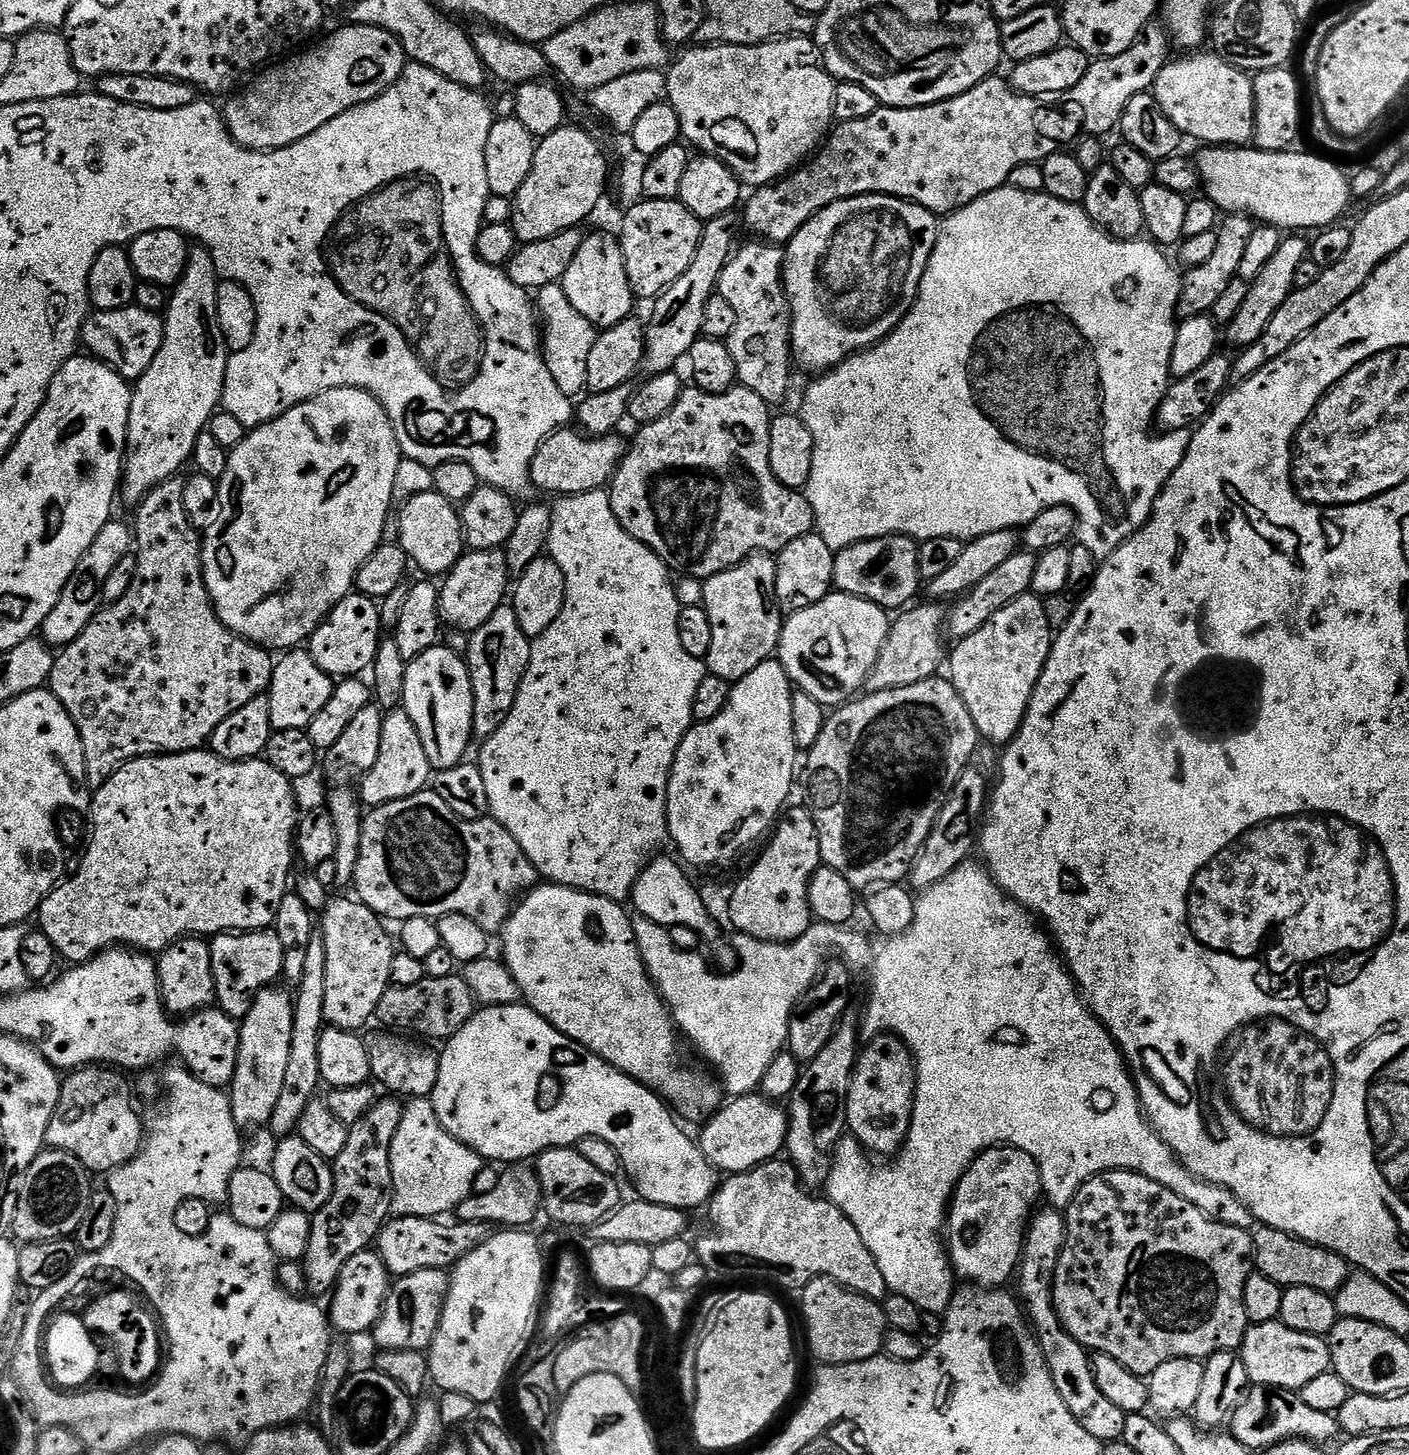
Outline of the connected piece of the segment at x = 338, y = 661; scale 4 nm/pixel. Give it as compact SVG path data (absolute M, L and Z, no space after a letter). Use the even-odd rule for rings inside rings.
M349 594L318 625L310 641L310 651L314 662L322 666L326 675L333 678L356 678L371 669L380 649L381 639L380 604L368 596Z

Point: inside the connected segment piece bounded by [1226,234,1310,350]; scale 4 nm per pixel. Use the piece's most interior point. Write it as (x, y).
(1272, 287)

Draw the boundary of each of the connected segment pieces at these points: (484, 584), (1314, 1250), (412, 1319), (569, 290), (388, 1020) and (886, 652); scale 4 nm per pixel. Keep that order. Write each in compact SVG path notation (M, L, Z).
M465 551L458 563L443 577L444 585L439 585L441 621L460 634L477 632L490 618L490 614L494 614L494 610L505 603L510 592L508 579L508 558L503 551Z
M1263 1226L1257 1227L1254 1232L1254 1268L1283 1289L1310 1286L1314 1290L1335 1294L1350 1279L1348 1261L1329 1248L1319 1248L1316 1244L1308 1244L1282 1230Z
M443 1268L418 1270L414 1274L399 1277L389 1287L382 1314L370 1333L371 1339L376 1339L377 1349L419 1352L428 1349L434 1342L434 1334L442 1318L449 1279L449 1273Z
M589 231L585 235L582 246L578 246L578 254L574 254L574 262L570 262L570 270L566 270L562 287L566 298L570 298L570 306L597 330L613 328L618 322L629 319L633 315L632 307L638 303L626 274L620 237L613 233L611 236L608 232Z
M453 974L446 978L425 978L414 986L397 988L389 986L384 989L382 1002L378 1002L375 1019L381 1020L383 1027L401 1034L411 1034L428 1042L440 1040L446 1042L478 1010L476 995L466 986L463 975Z
M917 603L915 606L901 611L897 615L901 615L897 620L895 617L891 621L888 637L882 646L878 662L868 676L866 685L868 692L898 690L902 686L914 686L914 682L933 679L939 673L936 672L939 668L941 671L946 660L946 648L944 652L946 636L942 631L946 624L946 612L945 609L940 609L943 607L939 603L927 603Z

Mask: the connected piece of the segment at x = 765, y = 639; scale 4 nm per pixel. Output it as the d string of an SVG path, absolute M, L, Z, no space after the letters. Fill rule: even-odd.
M771 555L747 556L741 564L704 581L702 607L710 618L714 633L706 661L711 675L735 682L746 678L746 674L762 666L762 662L773 659L780 647L785 617L776 603L776 561Z

